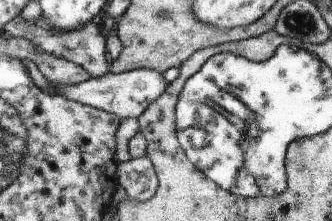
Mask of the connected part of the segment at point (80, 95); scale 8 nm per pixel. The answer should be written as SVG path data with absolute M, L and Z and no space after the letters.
M149 68L131 70L120 74L109 72L100 78L90 78L78 85L58 86L58 95L83 105L116 115L118 118L137 119L166 90L168 83L162 74Z

